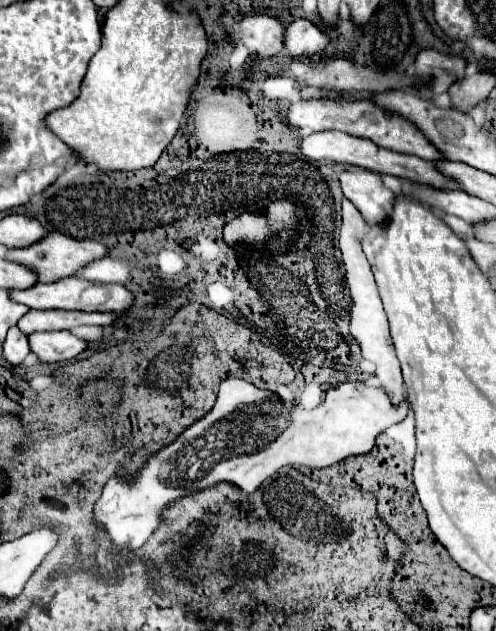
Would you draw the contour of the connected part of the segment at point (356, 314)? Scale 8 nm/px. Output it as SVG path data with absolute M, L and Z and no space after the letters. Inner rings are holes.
M343 199L343 225L341 225L339 249L343 253L343 265L345 265L345 281L343 283L353 299L351 309L349 309L349 333L359 343L363 357L367 361L375 363L375 377L379 379L381 387L387 391L387 397L391 399L391 403L401 403L407 397L405 383L401 377L401 367L399 367L399 361L397 361L397 355L393 349L393 341L389 335L387 315L383 311L383 305L381 305L381 299L377 293L377 285L373 281L369 261L367 261L363 247L361 247L367 231L369 231L369 225L365 223L365 219L357 211L357 207L349 199Z

